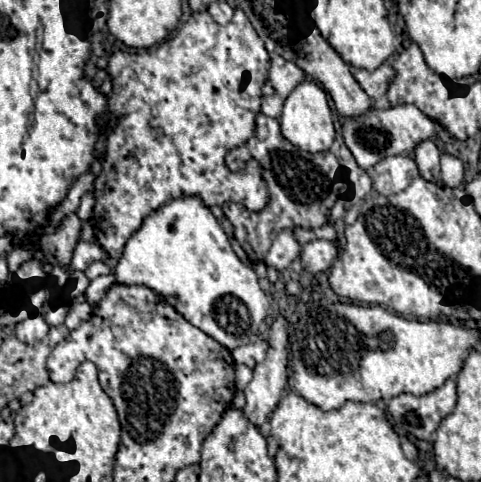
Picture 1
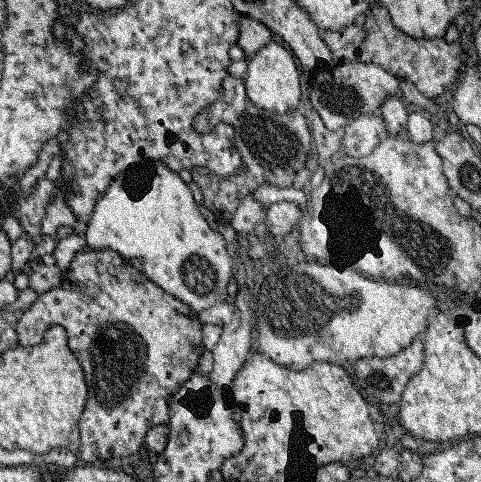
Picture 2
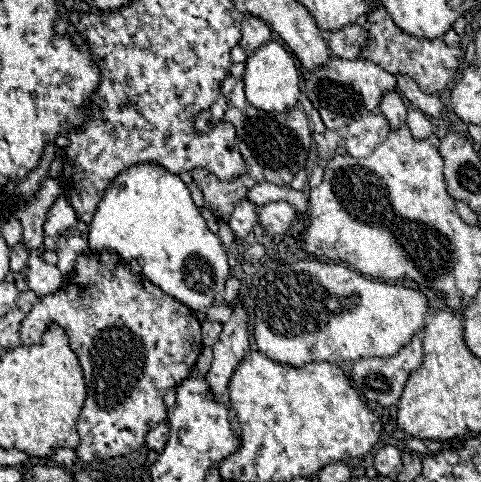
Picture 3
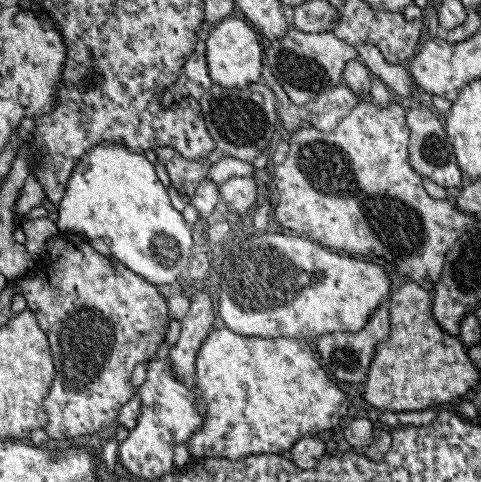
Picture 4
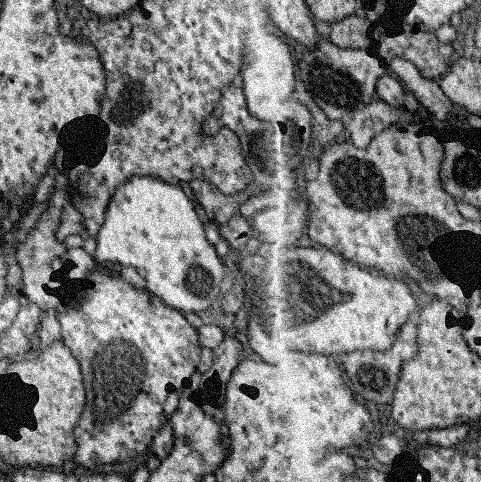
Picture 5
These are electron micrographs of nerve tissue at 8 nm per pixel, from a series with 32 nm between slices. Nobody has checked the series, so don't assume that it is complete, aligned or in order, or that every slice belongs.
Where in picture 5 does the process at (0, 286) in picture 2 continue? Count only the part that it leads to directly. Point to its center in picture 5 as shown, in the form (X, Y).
(0, 318)

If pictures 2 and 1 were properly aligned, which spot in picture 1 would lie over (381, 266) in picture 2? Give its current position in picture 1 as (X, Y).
(413, 305)

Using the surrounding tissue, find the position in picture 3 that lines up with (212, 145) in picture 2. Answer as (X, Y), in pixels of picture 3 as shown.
(212, 145)

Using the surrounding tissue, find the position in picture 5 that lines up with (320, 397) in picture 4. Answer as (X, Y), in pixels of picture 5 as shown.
(348, 413)

